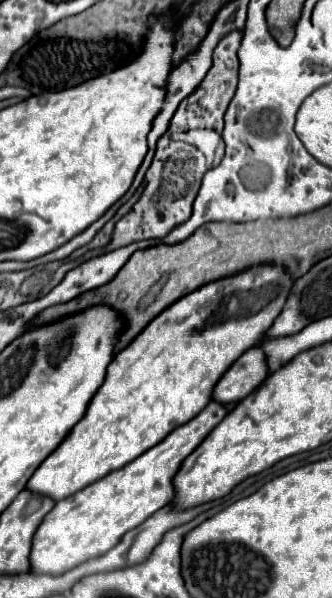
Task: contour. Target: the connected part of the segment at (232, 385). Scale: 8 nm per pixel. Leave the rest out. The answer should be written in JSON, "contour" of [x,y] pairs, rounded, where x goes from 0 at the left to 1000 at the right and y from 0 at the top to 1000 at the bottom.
{"contour":[[[786,579],[744,585],[654,639],[642,652],[642,669],[672,676],[720,672],[750,662],[810,625],[804,595]]]}

